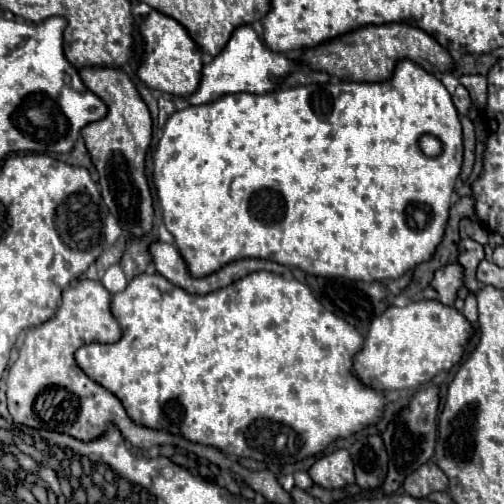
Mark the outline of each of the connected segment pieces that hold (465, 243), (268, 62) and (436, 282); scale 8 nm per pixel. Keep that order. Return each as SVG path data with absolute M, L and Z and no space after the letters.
M461 239L459 241L459 263L465 267L465 285L469 287L471 293L475 293L479 289L479 283L475 279L475 269L479 265L479 261L485 257L483 245L479 245L473 239Z
M243 25L239 29L235 29L235 33L231 35L227 47L221 51L221 55L217 55L209 65L203 67L203 77L201 77L201 85L199 89L187 97L191 105L201 105L201 103L209 103L219 99L221 95L229 95L229 93L269 93L273 91L299 63L275 53L271 49L267 49L267 45L259 39L259 35L255 33L255 29L251 25Z
M459 263L445 265L435 273L431 285L437 289L441 303L453 305L457 299L457 291L463 287L463 267L459 267Z

